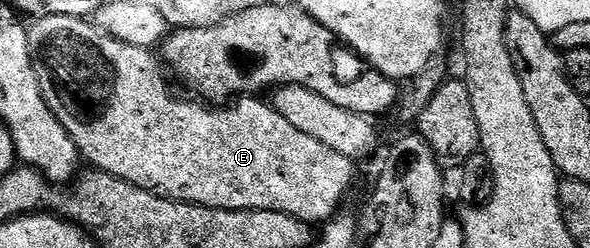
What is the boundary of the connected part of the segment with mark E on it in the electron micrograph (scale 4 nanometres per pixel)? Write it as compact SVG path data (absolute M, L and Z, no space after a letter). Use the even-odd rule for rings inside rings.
M55 16L34 20L29 27L29 53L31 64L37 73L37 81L41 85L41 93L49 109L53 109L53 117L57 117L57 121L65 125L69 137L73 137L73 141L79 147L80 156L86 162L88 159L91 162L88 164L94 170L104 171L113 177L121 177L121 181L129 181L129 185L137 185L137 189L145 189L157 197L226 211L276 211L285 213L289 217L297 217L308 225L322 225L340 214L342 207L339 206L342 205L343 198L350 193L351 186L355 183L356 160L341 157L341 153L333 153L329 145L321 145L321 141L309 137L309 133L301 133L301 129L289 125L289 121L285 121L285 117L281 117L281 113L277 113L270 102L262 103L264 100L259 97L243 97L232 102L235 103L232 107L206 107L205 104L194 103L191 99L178 99L167 84L168 72L154 50L125 45L123 41L117 41L112 35L100 31L94 22L86 18Z

